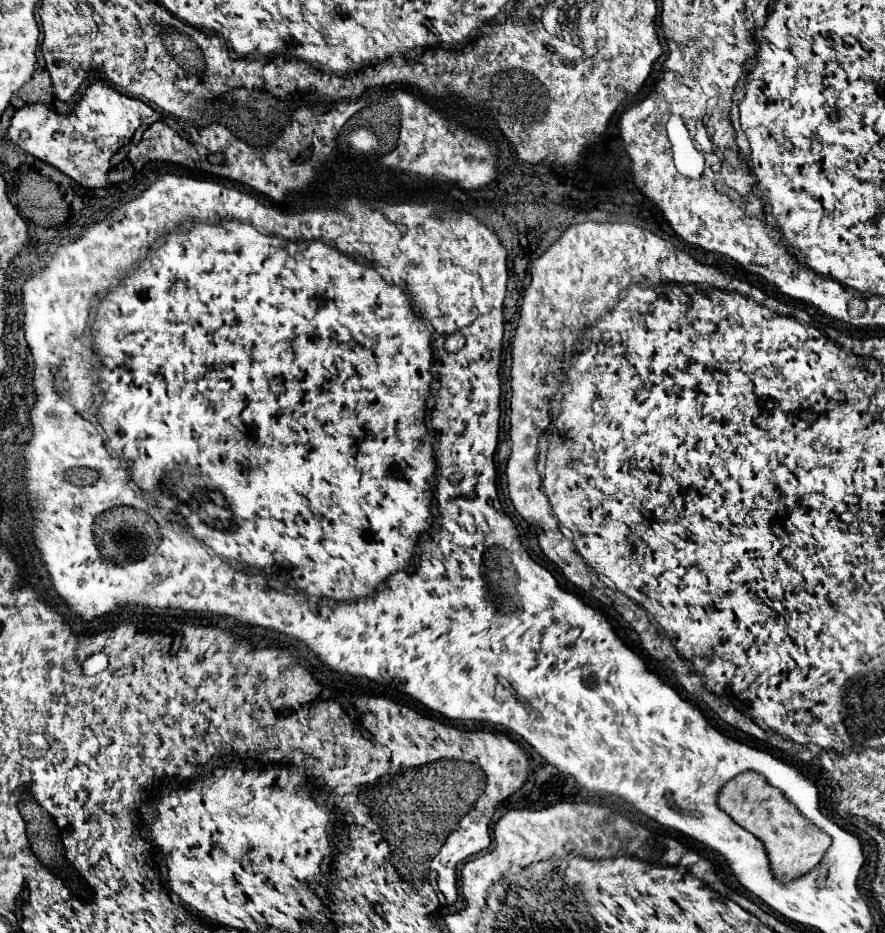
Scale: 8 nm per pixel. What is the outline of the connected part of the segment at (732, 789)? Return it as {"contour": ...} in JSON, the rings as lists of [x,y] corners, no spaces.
{"contour":[[[743,772],[729,780],[719,792],[717,806],[727,812],[741,828],[749,830],[751,834],[757,834],[757,838],[765,846],[771,870],[779,878],[791,880],[809,872],[821,862],[823,852],[831,844],[827,834],[807,824],[807,820],[803,820],[799,812],[795,812],[795,806],[791,806],[791,802],[787,802],[777,788],[771,788],[767,780],[763,780],[763,776],[755,772]]]}

